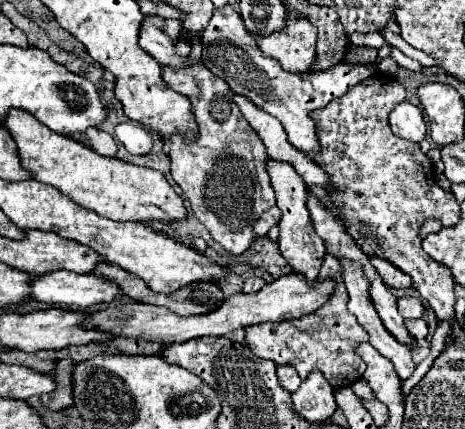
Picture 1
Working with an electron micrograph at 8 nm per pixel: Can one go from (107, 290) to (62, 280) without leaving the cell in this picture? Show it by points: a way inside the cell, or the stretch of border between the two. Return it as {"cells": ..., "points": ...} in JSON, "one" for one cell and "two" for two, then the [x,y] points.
{"cells":"one","points":[[85,284]]}

